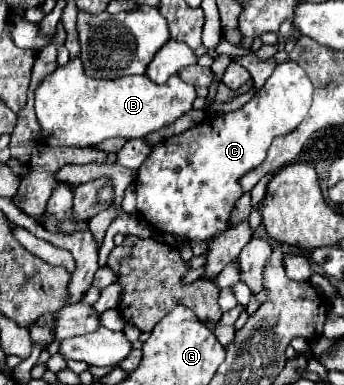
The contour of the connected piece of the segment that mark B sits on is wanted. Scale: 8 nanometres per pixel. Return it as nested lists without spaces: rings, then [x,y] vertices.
[[[70,59],[40,83],[36,91],[36,117],[42,125],[44,143],[50,147],[94,147],[108,137],[136,139],[160,131],[188,113],[196,97],[196,87],[184,83],[178,75],[172,75],[164,85],[154,83],[146,75],[100,81],[84,75],[80,59]]]

